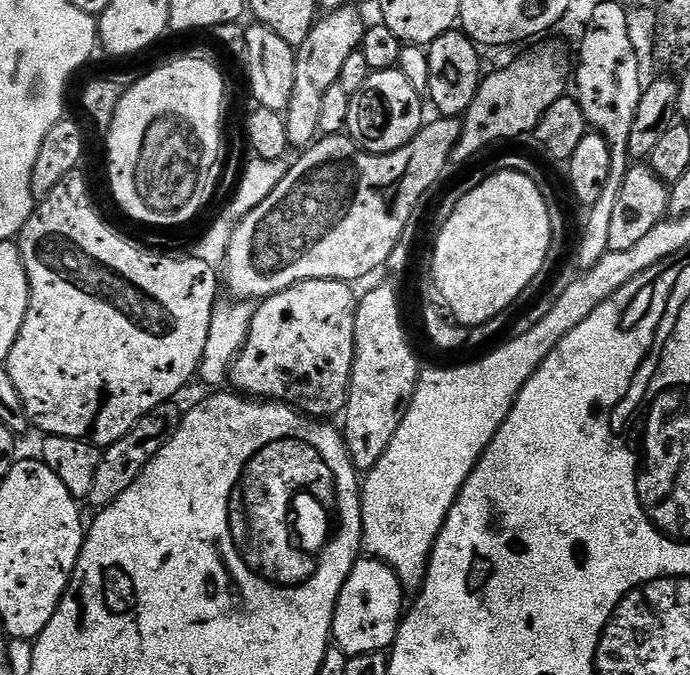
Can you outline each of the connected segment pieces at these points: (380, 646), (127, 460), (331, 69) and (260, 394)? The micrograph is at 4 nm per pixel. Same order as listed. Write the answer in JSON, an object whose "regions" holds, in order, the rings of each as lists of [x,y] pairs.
{"regions":[[[[375,558],[357,559],[353,563],[350,574],[338,594],[338,602],[332,619],[331,634],[335,647],[342,649],[349,658],[391,649],[400,629],[401,619],[406,612],[404,595],[406,595],[404,585],[401,584],[398,574],[394,574],[394,570],[388,564],[384,564],[381,560]]],[[[170,399],[154,406],[154,410],[143,416],[126,435],[118,438],[118,442],[109,444],[103,449],[98,474],[94,474],[94,486],[90,489],[87,499],[89,505],[93,504],[93,509],[105,508],[107,504],[113,504],[119,496],[126,494],[126,490],[134,486],[138,474],[146,470],[150,458],[154,458],[154,454],[158,454],[158,450],[166,446],[168,439],[180,428],[184,420],[185,409],[179,408],[176,403],[175,399]]],[[[355,6],[333,8],[324,15],[317,19],[316,25],[310,30],[310,38],[306,38],[306,42],[296,49],[296,77],[294,94],[290,94],[286,109],[286,134],[289,145],[297,150],[309,147],[321,135],[318,110],[322,106],[322,94],[326,94],[330,86],[340,83],[342,65],[350,54],[358,51],[364,37],[366,21],[360,17]]],[[[303,280],[286,290],[282,290],[273,296],[265,296],[263,300],[255,305],[256,313],[250,322],[249,334],[245,340],[236,360],[233,362],[230,371],[230,384],[237,393],[249,398],[259,398],[271,400],[273,402],[283,402],[292,405],[293,408],[301,411],[306,416],[313,418],[339,417],[344,411],[345,404],[348,403],[348,387],[352,377],[352,363],[356,353],[356,306],[358,303],[357,293],[352,293],[353,285],[343,280]]]]}

